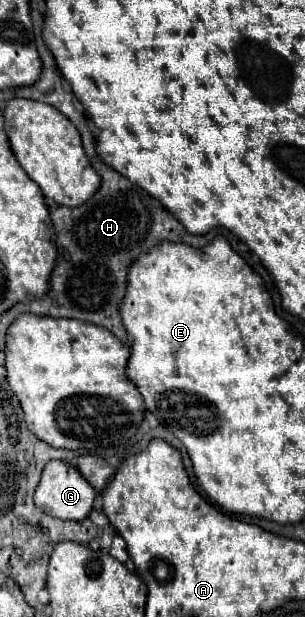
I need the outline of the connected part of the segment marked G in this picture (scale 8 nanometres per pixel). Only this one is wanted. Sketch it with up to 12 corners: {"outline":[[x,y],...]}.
{"outline":[[50,460],[34,504],[60,520],[84,520],[96,490],[72,464]]}

